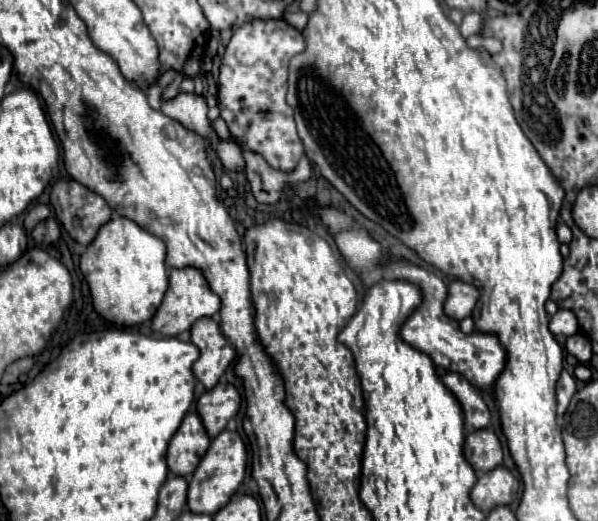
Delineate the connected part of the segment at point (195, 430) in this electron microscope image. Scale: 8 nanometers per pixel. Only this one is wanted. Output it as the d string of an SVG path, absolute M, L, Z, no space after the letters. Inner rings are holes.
M188 413L168 443L166 463L174 475L192 475L198 461L206 453L210 439L196 413Z

